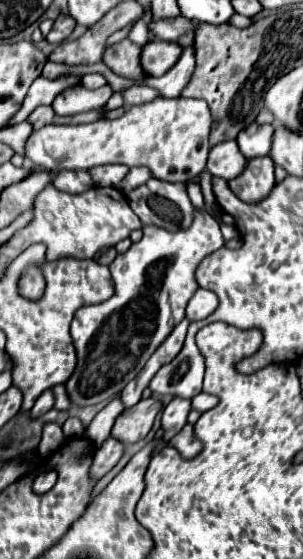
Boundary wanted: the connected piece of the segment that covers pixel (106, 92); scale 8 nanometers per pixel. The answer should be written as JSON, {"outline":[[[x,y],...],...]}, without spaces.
{"outline":[[[108,83],[100,89],[94,89],[94,91],[90,91],[82,85],[74,85],[70,89],[64,89],[58,95],[58,99],[54,99],[52,109],[56,111],[56,115],[76,115],[76,113],[106,105],[106,101],[112,95],[114,95],[114,89]]]}

